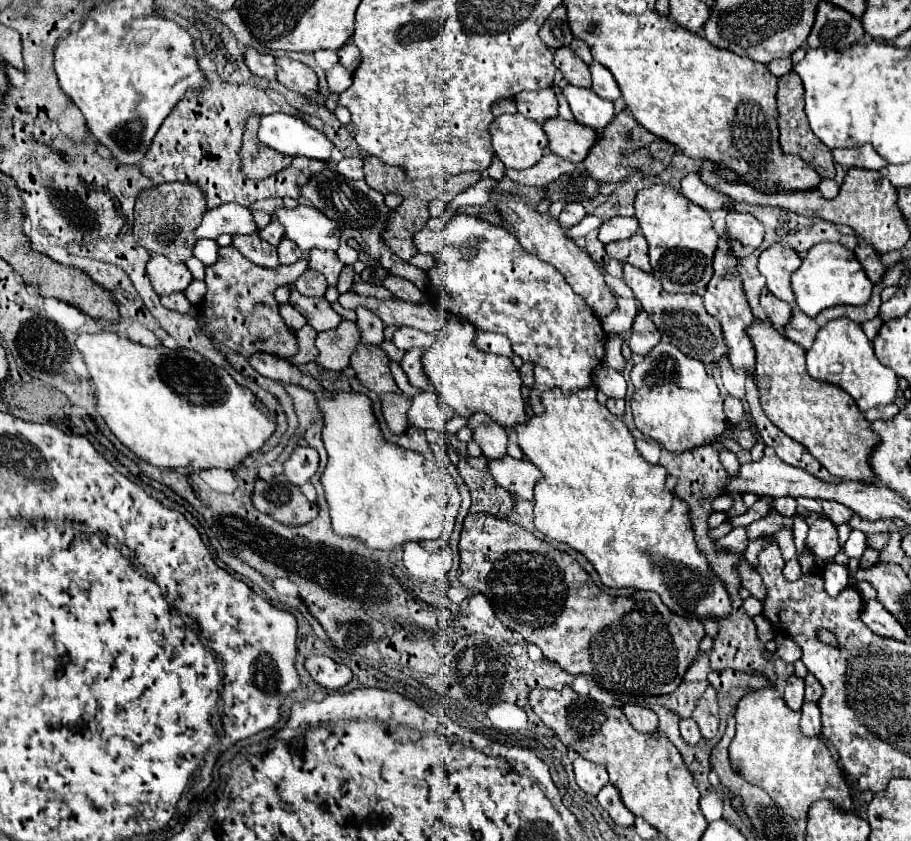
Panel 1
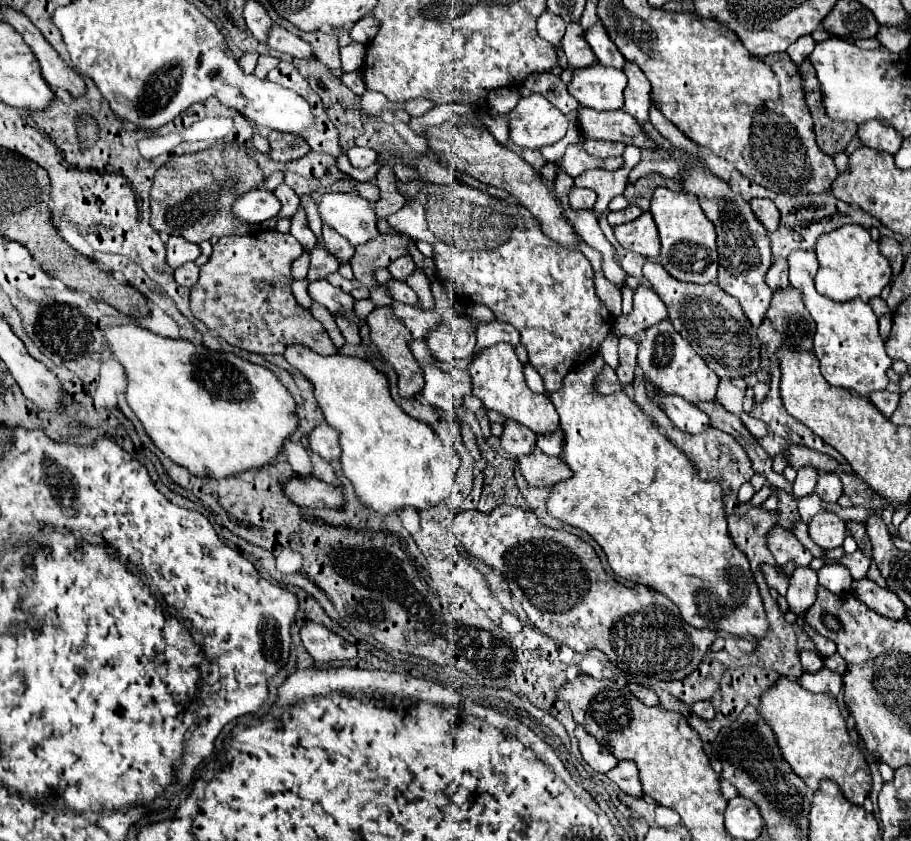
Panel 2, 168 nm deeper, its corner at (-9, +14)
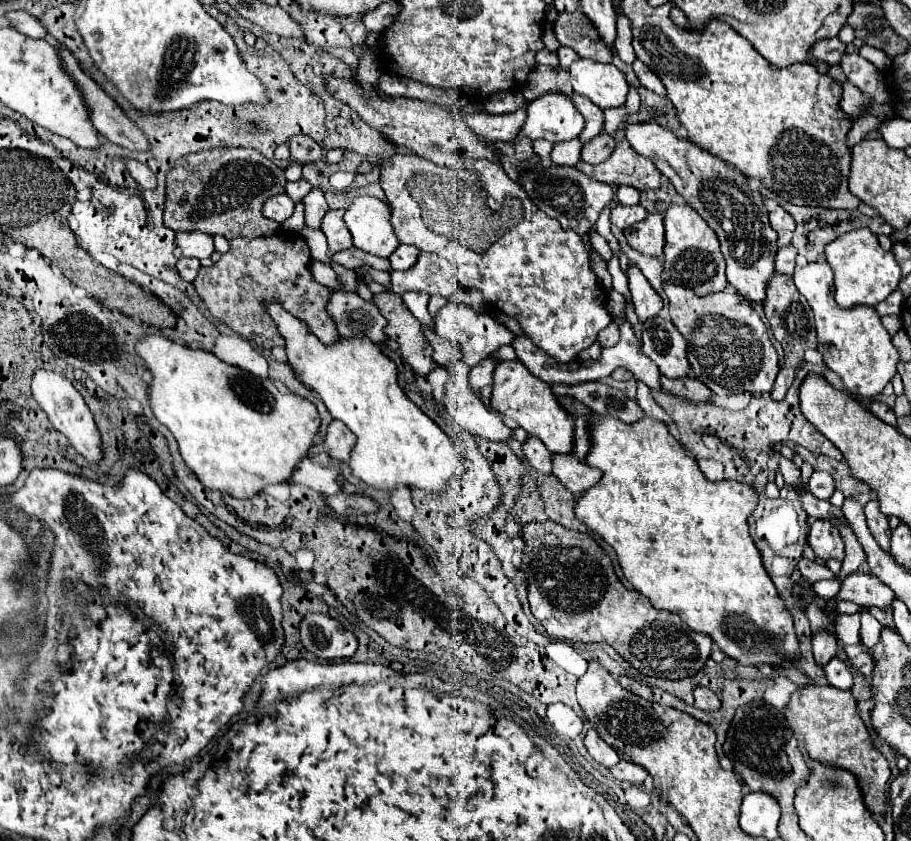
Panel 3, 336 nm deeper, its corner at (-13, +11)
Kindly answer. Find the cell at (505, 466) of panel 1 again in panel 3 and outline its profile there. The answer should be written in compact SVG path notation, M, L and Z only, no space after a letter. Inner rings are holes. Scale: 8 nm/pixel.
M553 455L553 475L559 483L579 497L585 489L593 487L601 479L601 471L587 467L583 461L573 459L571 455Z

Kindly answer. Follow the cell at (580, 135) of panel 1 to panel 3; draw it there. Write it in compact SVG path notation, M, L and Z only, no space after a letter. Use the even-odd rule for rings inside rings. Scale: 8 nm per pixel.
M633 123L625 127L625 137L639 155L645 155L655 163L655 167L675 185L677 193L681 193L717 233L721 253L727 261L727 281L735 291L751 303L763 303L767 283L775 273L773 263L777 253L777 233L769 225L763 197L747 187L745 177L735 167L729 167L725 161L691 141L677 139L667 127L657 123Z

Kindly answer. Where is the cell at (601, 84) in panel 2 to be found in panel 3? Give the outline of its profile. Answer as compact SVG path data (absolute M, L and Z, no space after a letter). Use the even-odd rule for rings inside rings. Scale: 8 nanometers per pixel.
M579 59L571 65L571 83L577 95L587 97L601 109L621 107L627 101L629 83L625 73L613 63L589 63L589 59Z

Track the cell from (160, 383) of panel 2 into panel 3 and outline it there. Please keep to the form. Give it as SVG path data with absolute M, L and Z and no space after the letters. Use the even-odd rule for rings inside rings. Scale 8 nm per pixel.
M141 335L135 343L135 351L151 373L149 405L155 419L173 433L185 465L207 489L219 489L237 499L247 499L265 485L291 479L293 469L299 459L307 455L319 431L319 415L311 401L281 389L269 377L261 379L217 359L209 351L189 349L163 335Z

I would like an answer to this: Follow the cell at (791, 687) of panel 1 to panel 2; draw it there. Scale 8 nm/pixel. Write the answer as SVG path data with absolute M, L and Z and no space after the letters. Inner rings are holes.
M803 650L801 652L801 664L805 672L817 672L823 668L823 658L815 650Z

